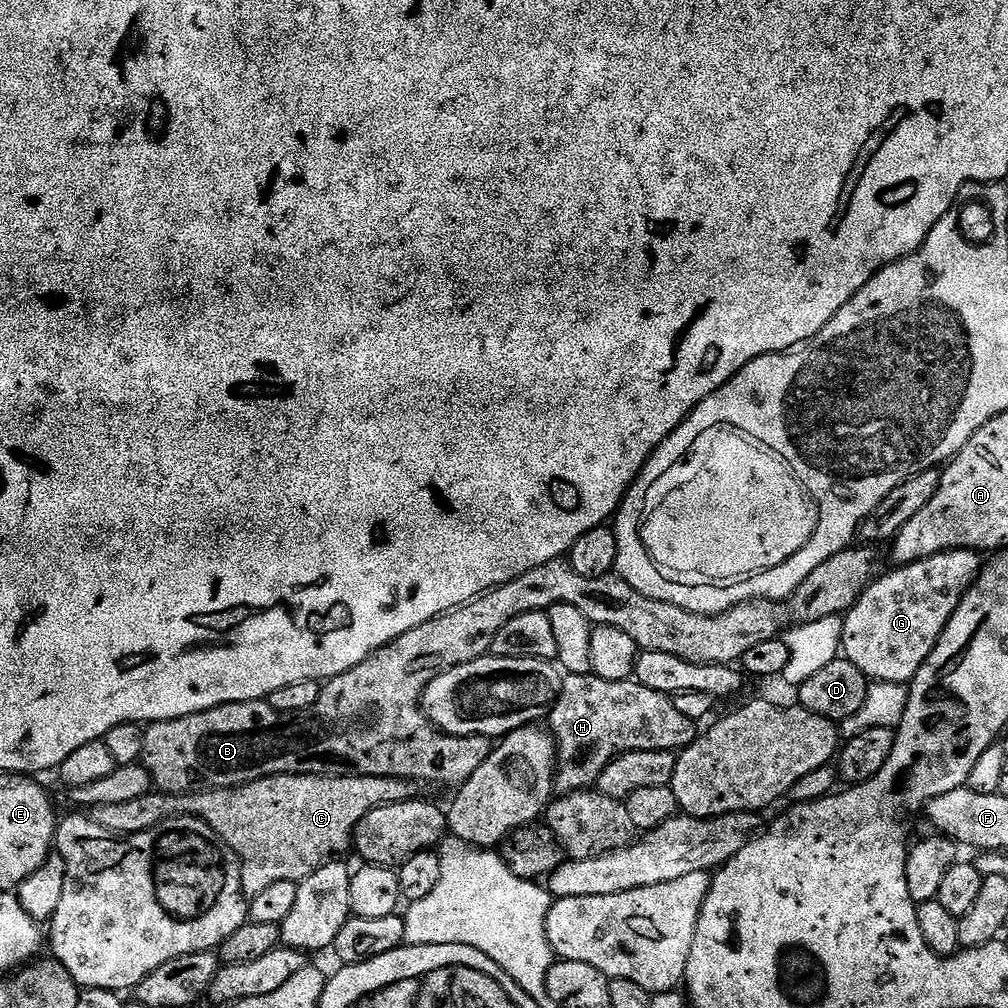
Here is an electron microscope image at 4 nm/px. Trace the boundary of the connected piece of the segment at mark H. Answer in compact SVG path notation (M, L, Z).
M591 674L563 677L560 697L550 709L552 725L550 731L558 745L558 771L554 776L557 793L582 792L591 789L599 781L601 770L626 752L666 752L683 750L693 744L698 735L697 721L691 720L678 710L675 699L669 693L650 690L637 684L635 679L610 682Z

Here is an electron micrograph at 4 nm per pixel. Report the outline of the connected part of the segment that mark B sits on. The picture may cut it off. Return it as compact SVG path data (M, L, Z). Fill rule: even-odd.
M849 546L843 548L843 550L838 554L834 554L829 560L819 564L819 566L817 566L814 571L804 579L799 587L797 587L796 591L793 592L787 600L777 602L767 598L757 598L751 602L737 604L736 607L732 608L728 612L721 612L719 616L707 616L703 612L691 612L686 608L679 608L678 606L667 604L661 600L652 600L649 596L644 596L638 590L634 590L625 580L621 580L619 575L609 574L606 576L599 576L597 580L591 580L590 578L586 578L582 574L575 572L575 570L565 563L563 559L551 560L542 566L531 568L529 572L522 574L517 580L512 580L508 584L502 584L500 587L492 589L491 592L485 592L484 595L477 596L471 604L466 604L463 608L456 608L453 612L444 612L441 616L434 617L433 620L426 622L422 626L411 628L410 631L406 634L402 634L394 642L390 642L386 645L386 647L379 648L377 652L371 652L371 654L358 666L346 670L340 676L333 676L331 680L327 681L327 683L321 687L318 702L314 702L314 706L310 706L306 710L302 710L301 712L280 712L277 708L272 707L271 703L269 703L267 699L247 700L241 704L223 704L222 706L211 708L205 712L183 716L177 720L155 721L147 725L144 733L144 755L142 760L150 769L150 775L157 785L173 784L176 788L182 787L183 784L192 784L196 779L205 780L205 782L208 783L205 785L217 789L234 788L241 784L249 784L251 780L259 780L266 776L324 774L329 771L328 764L332 763L352 764L351 771L358 776L391 777L405 782L411 782L411 780L434 780L438 784L453 784L453 786L459 786L472 777L474 770L478 770L478 766L482 766L482 762L486 762L486 758L490 758L490 754L494 747L493 741L491 741L487 735L483 735L480 740L466 740L463 736L449 736L448 733L440 731L439 728L436 729L435 732L428 732L428 728L424 728L424 720L420 720L420 714L424 710L422 707L424 692L427 690L430 681L441 679L441 677L451 672L452 669L456 668L459 664L469 664L470 661L478 659L479 656L489 655L489 653L493 651L496 636L502 630L502 626L506 626L514 618L518 618L527 612L543 612L547 609L553 608L556 604L569 604L570 606L578 606L578 610L582 610L582 614L586 614L586 618L592 621L593 625L599 626L601 624L609 624L615 628L626 630L633 638L635 638L636 643L640 645L641 649L670 652L675 656L682 657L684 660L690 660L694 664L731 665L733 662L739 661L741 657L743 657L744 652L750 650L750 646L754 646L763 640L770 640L779 637L781 633L783 633L780 631L782 631L783 628L790 627L791 624L800 626L805 622L828 622L833 618L840 618L848 613L848 611L850 611L850 609L858 602L860 596L867 591L869 585L877 575L876 552L872 549L875 547L856 547L857 546Z

